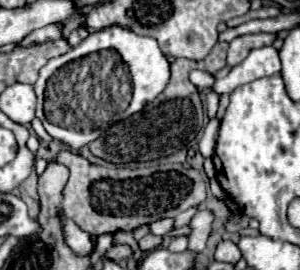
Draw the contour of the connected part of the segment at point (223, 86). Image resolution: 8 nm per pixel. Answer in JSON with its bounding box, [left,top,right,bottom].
[212,46,281,94]

